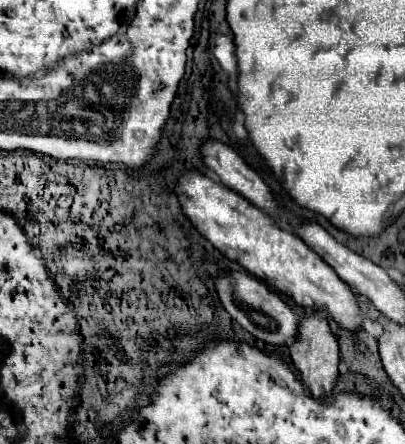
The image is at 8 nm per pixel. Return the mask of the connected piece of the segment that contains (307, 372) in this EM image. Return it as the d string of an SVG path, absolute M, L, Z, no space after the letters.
M311 312L307 318L301 320L301 334L297 338L297 342L289 348L291 354L291 362L293 366L299 370L301 382L309 388L313 398L325 398L333 392L335 384L337 384L337 364L339 364L339 348L337 348L337 340L329 328L329 322L325 316Z

